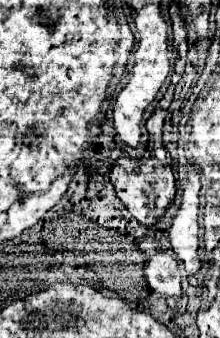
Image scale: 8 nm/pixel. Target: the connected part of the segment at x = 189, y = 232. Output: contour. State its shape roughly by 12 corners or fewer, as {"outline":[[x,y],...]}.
{"outline":[[182,186],[170,242],[188,274],[198,272],[198,186]]}

